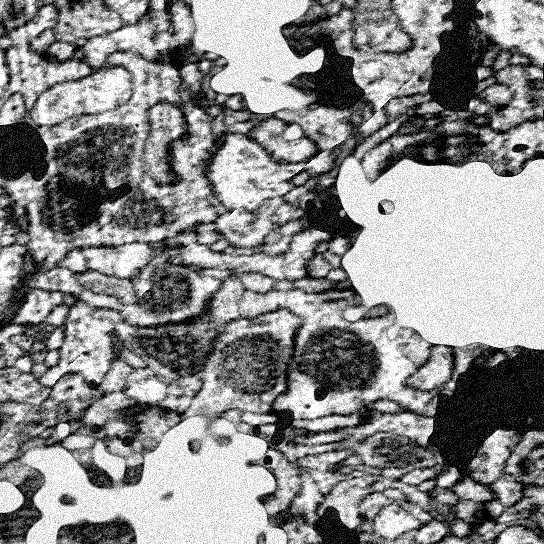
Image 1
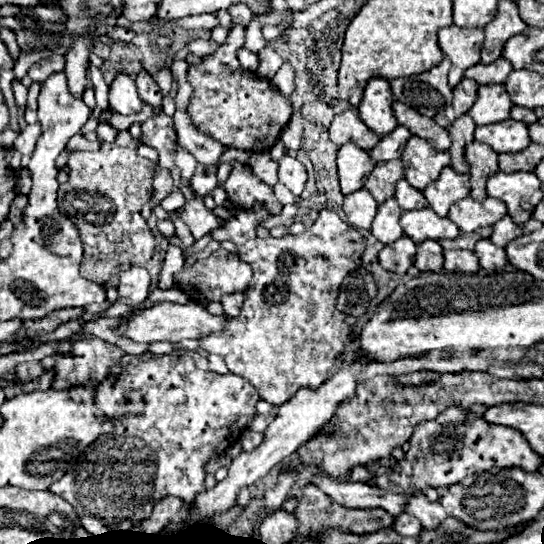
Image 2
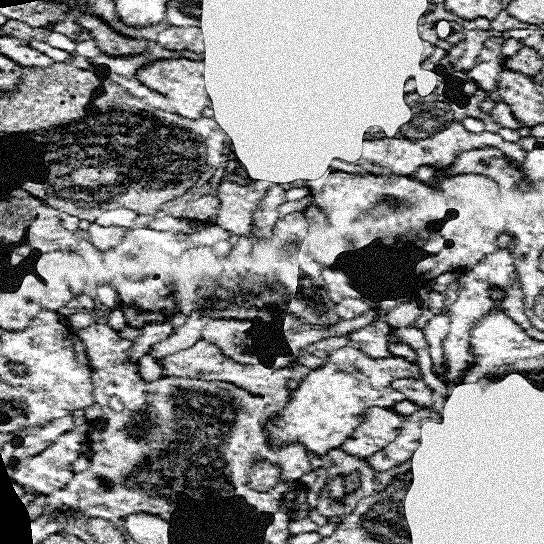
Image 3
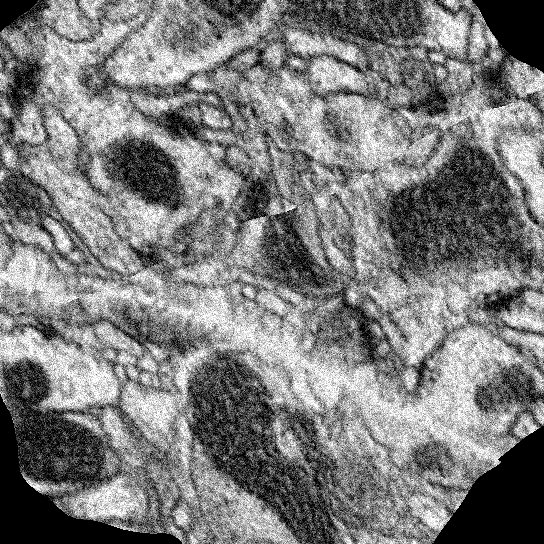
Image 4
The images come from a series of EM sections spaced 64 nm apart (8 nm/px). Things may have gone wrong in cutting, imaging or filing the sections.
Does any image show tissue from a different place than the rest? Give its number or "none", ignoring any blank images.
2

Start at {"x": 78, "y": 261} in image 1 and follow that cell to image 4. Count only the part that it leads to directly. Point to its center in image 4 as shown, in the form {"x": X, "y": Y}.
{"x": 389, "y": 291}

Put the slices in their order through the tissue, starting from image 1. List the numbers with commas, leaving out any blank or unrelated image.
1, 3, 4

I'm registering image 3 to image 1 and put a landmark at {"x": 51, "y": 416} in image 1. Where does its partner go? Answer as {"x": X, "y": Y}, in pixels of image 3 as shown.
{"x": 93, "y": 248}

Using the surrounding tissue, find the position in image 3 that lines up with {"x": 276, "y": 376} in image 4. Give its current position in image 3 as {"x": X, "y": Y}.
{"x": 148, "y": 205}

